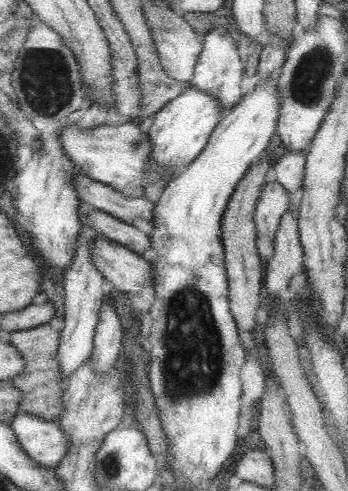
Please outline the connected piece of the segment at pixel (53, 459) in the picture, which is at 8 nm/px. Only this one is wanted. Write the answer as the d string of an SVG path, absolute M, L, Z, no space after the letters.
M15 414L8 424L30 460L53 469L67 452L67 437L57 423L28 414Z

